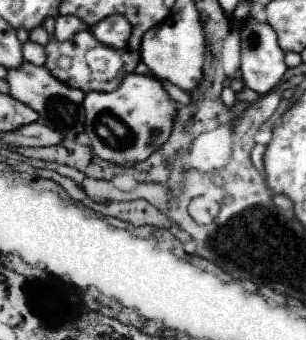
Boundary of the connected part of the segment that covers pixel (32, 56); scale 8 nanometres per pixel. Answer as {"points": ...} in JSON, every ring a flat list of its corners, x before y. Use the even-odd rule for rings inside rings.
{"points":[[25,41,23,43,23,59,33,65,45,65,45,47,41,47,33,41]]}

